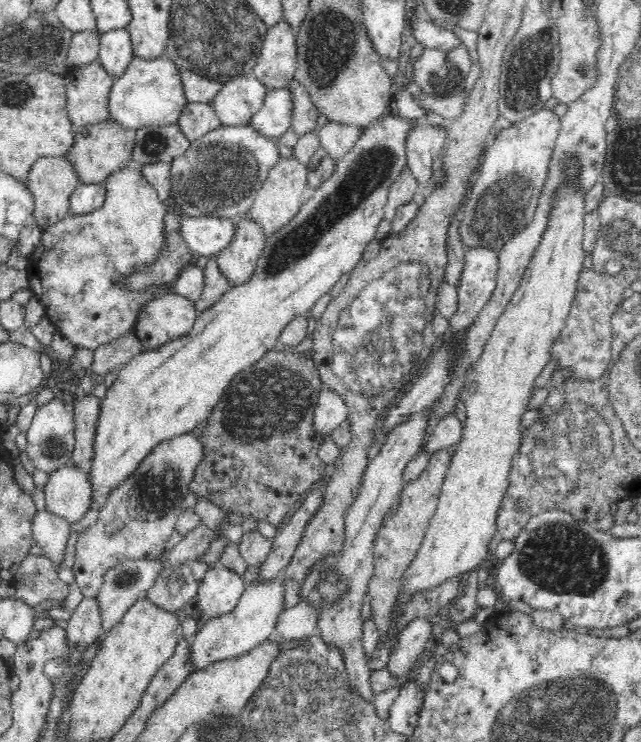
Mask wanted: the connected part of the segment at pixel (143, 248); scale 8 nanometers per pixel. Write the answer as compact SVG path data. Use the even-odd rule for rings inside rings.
M132 164L115 170L103 180L102 185L105 187L102 207L90 215L68 213L61 222L42 230L41 244L31 255L26 267L29 288L44 306L44 312L54 321L60 334L75 348L91 351L134 327L143 304L159 296L158 287L148 288L146 292L124 293L121 289L114 289L114 286L119 278L157 257L163 247L163 223L168 214L168 206L160 199L156 189Z

